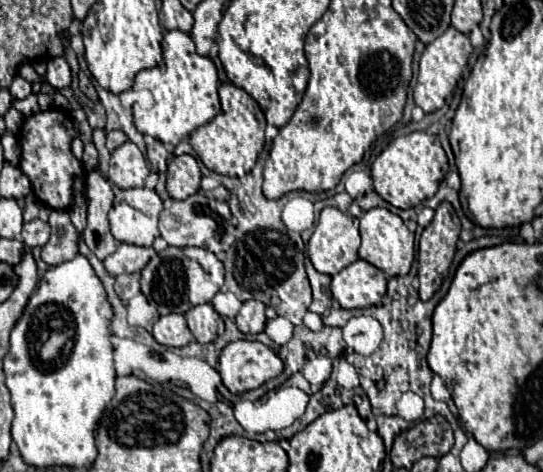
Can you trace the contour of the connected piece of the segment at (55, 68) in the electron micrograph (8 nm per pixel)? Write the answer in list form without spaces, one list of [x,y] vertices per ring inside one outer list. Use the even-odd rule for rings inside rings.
[[[53,58],[51,62],[49,62],[49,66],[47,66],[47,82],[53,86],[53,88],[57,88],[57,90],[61,90],[61,88],[69,88],[71,86],[71,68],[69,68],[69,64],[67,64],[67,60],[65,58]]]

